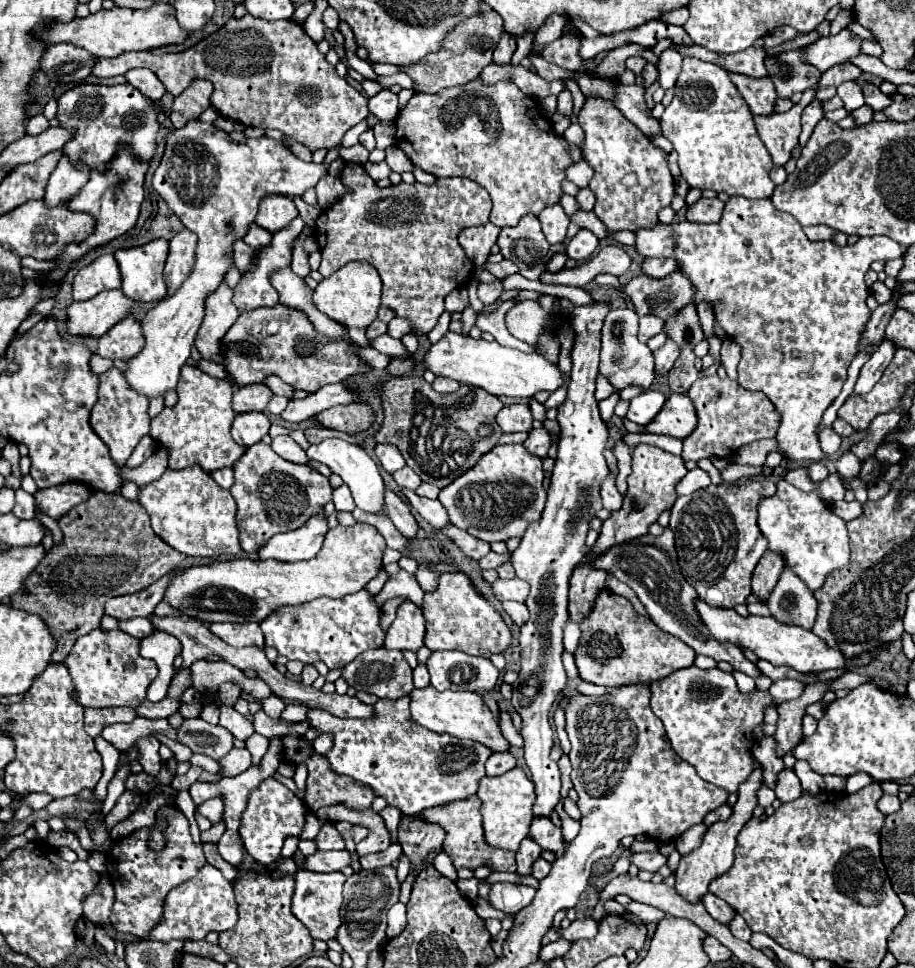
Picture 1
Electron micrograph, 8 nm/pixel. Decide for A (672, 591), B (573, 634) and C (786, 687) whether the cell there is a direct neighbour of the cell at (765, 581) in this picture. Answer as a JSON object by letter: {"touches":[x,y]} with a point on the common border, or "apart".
{"A":"apart","B":"apart","C":"apart"}

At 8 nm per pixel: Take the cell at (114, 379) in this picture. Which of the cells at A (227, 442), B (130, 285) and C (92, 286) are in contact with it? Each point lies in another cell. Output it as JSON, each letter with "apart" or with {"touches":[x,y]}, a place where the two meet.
{"A":{"touches":[149,425]},"B":"apart","C":"apart"}

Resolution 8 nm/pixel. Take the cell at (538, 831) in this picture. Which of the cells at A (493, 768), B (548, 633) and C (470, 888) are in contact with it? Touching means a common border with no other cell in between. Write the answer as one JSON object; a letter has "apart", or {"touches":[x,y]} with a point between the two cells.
{"A":"apart","B":{"touches":[542,816]},"C":"apart"}

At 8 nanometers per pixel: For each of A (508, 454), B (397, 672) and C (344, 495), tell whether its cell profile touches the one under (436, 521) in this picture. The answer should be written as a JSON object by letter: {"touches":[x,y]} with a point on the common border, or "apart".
{"A":{"touches":[444,509]},"B":"apart","C":"apart"}

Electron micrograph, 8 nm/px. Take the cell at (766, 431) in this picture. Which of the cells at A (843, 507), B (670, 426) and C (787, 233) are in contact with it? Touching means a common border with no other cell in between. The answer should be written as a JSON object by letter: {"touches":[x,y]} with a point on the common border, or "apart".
{"A":"apart","B":{"touches":[696,415]},"C":{"touches":[768,399]}}

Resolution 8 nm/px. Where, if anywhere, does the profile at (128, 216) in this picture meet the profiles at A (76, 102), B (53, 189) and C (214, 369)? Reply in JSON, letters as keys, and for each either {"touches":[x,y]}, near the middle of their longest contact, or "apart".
{"A":{"touches":[114,156]},"B":{"touches":[82,186]},"C":"apart"}

